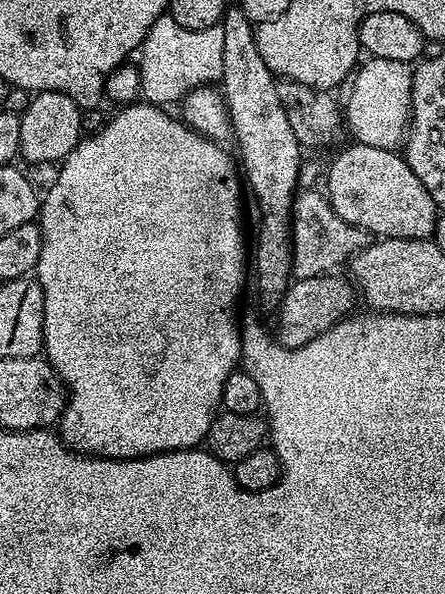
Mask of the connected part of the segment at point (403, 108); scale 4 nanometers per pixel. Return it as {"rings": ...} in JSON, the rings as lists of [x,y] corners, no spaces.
{"rings":[[[371,56],[363,59],[357,65],[349,85],[350,97],[344,100],[344,124],[354,135],[353,139],[364,146],[377,148],[397,149],[405,141],[410,123],[410,103],[412,102],[412,78],[414,77],[411,65],[404,62],[392,62],[388,58]]]}

